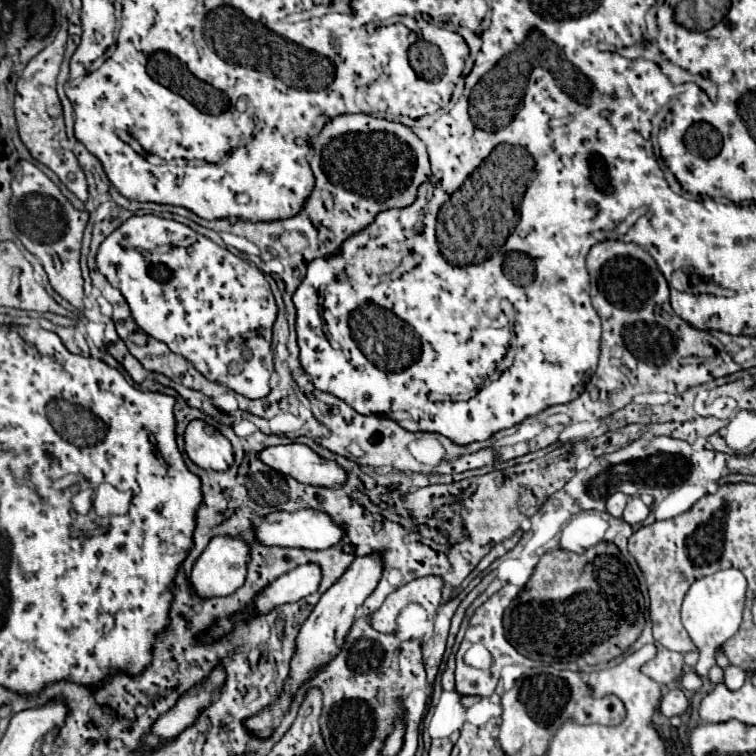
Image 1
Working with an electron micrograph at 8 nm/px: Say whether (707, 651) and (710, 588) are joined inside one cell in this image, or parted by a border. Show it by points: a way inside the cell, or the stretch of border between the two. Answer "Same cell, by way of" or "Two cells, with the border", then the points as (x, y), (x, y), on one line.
Same cell, by way of (710, 619)

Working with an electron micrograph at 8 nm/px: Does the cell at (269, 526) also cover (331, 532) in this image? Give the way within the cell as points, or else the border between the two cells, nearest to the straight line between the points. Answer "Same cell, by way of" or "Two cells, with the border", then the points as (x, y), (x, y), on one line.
Same cell, by way of (300, 536)

